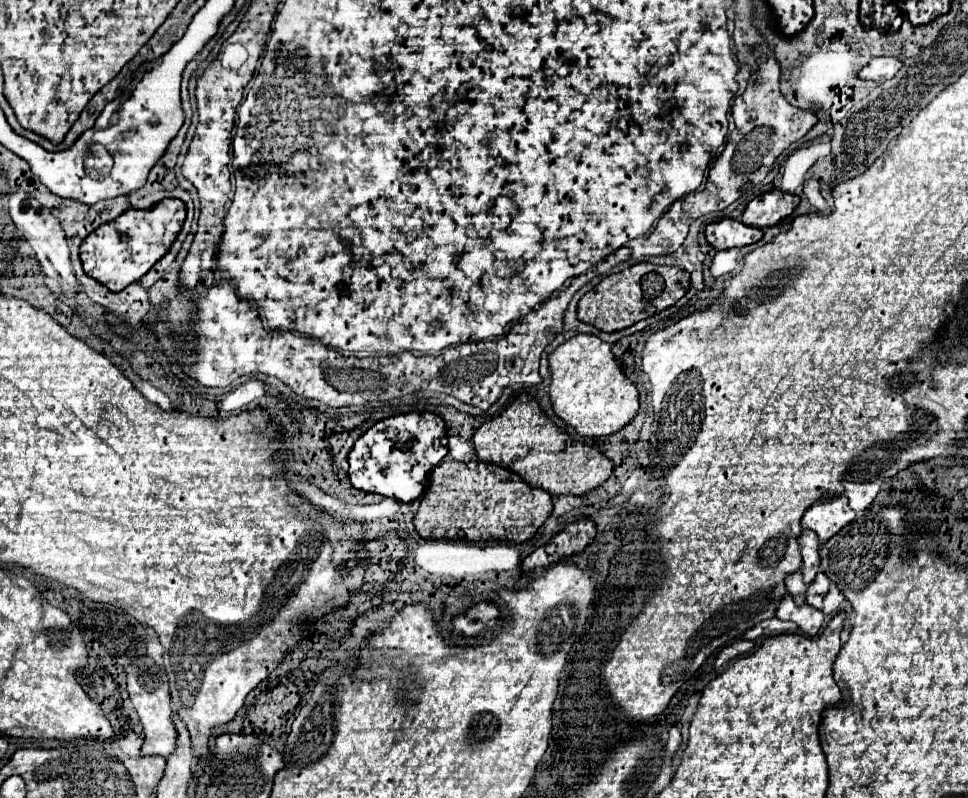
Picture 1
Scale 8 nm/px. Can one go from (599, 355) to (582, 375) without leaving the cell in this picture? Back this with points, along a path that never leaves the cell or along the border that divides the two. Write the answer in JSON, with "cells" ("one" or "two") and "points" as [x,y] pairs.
{"cells":"one","points":[[582,371]]}

